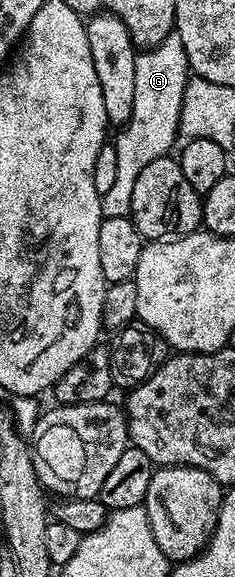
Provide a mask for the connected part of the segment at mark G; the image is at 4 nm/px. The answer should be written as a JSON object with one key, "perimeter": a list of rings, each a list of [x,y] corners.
{"perimeter":[[[177,32],[168,34],[155,48],[138,52],[136,58],[136,95],[132,101],[132,116],[128,122],[117,129],[118,137],[112,140],[116,150],[116,179],[108,194],[102,197],[103,217],[120,218],[130,215],[132,206],[132,189],[136,178],[144,171],[148,162],[156,158],[171,155],[170,147],[174,139],[179,139],[181,100],[184,98],[186,83],[192,73],[184,42],[180,42]]]}

